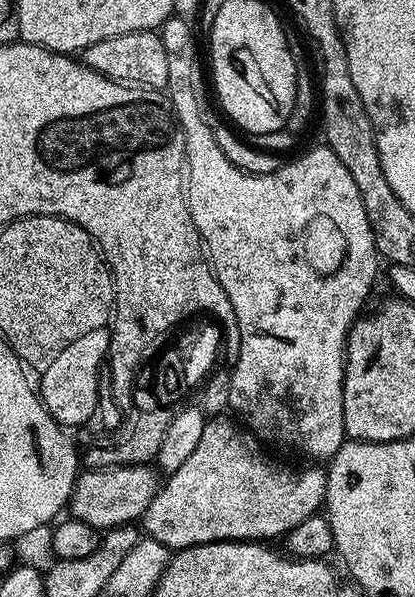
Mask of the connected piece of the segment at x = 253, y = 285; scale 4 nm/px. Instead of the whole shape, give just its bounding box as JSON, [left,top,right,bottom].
[160,17,380,461]

